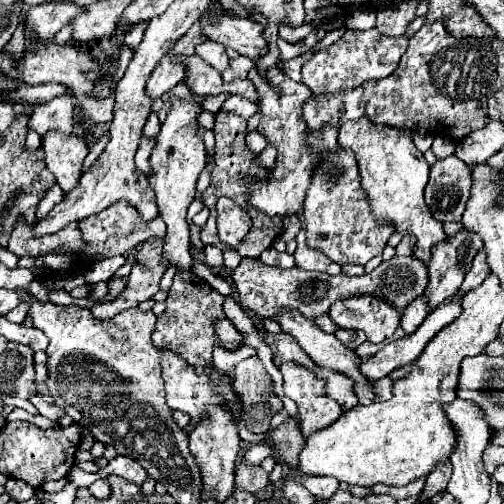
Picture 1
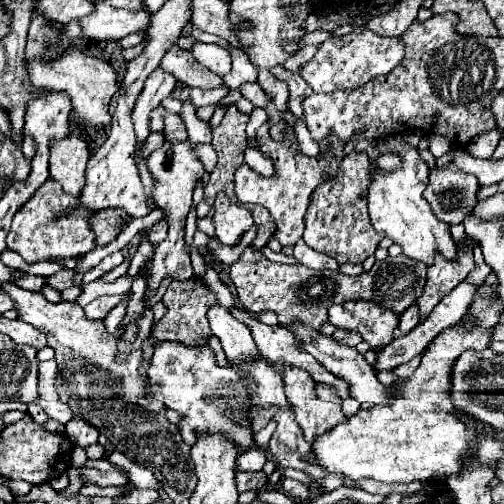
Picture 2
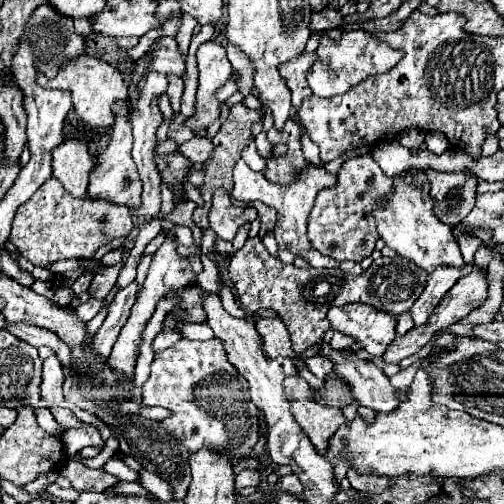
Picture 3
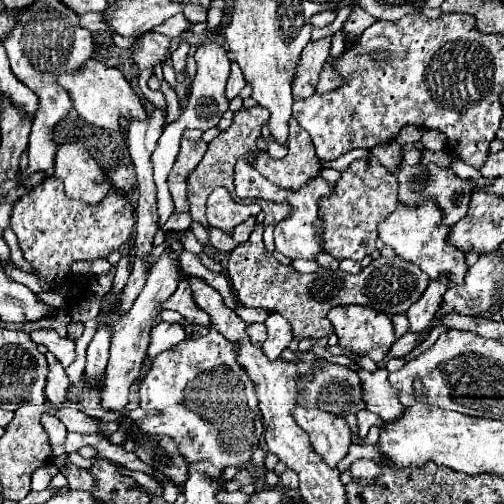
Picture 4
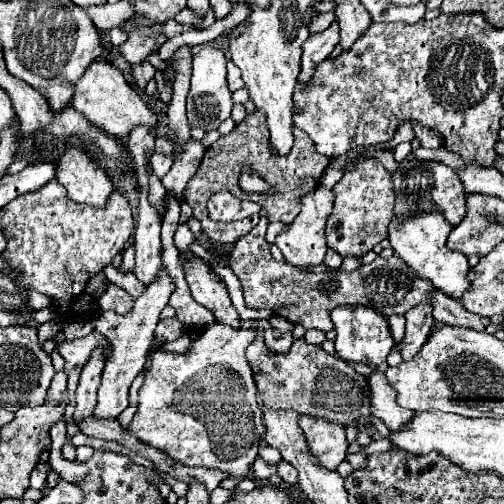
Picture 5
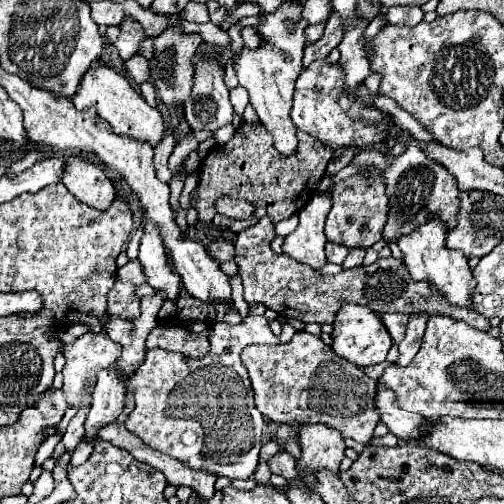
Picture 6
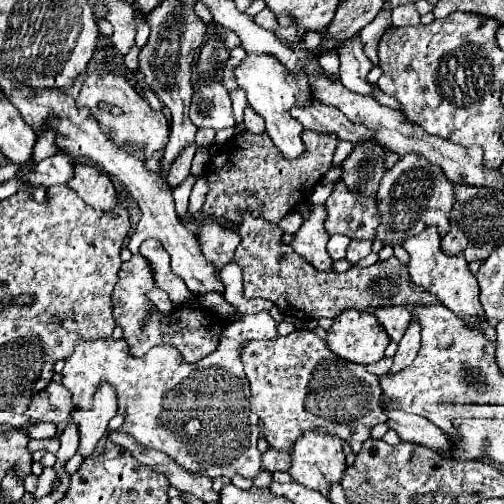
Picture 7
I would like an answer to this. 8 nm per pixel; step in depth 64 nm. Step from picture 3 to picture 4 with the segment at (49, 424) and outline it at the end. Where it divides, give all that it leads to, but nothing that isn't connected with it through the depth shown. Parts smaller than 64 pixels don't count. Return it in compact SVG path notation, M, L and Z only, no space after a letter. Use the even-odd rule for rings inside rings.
M44 414L42 416L42 424L44 424L44 430L48 432L50 436L50 444L52 444L52 462L62 468L64 462L66 462L66 456L64 454L64 443L67 436L67 429L56 416L52 414Z

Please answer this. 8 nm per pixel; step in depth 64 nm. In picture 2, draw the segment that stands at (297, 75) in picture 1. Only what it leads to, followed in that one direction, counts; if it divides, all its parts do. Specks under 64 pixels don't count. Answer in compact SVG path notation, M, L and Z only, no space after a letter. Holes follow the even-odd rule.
M308 45L301 49L298 53L296 53L294 56L290 57L288 60L285 61L283 66L291 71L295 72L298 70L301 66L303 66L306 62L310 61L316 54L318 50L317 46L314 45Z

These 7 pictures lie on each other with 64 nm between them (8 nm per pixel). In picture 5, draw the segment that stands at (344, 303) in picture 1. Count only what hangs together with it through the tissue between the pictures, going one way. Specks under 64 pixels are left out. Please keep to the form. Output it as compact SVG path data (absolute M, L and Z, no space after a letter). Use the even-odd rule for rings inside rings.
M338 306L330 312L330 318L332 318L334 330L336 330L336 354L342 360L364 362L364 364L372 362L378 366L392 352L394 338L390 334L388 322L376 310L366 308L366 306Z

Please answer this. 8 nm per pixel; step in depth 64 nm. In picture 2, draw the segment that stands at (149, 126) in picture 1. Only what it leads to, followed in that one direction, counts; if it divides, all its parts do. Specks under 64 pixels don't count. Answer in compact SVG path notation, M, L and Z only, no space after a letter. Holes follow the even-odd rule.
M160 105L150 114L150 131L162 132L164 130L164 118L165 108Z

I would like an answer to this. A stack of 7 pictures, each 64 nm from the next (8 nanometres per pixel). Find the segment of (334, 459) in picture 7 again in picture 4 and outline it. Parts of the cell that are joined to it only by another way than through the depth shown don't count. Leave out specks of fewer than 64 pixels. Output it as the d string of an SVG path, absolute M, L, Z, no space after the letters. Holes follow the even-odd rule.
M294 406L292 418L310 436L316 454L328 464L336 466L348 452L350 446L350 426L344 418L332 416L330 412L306 406Z

